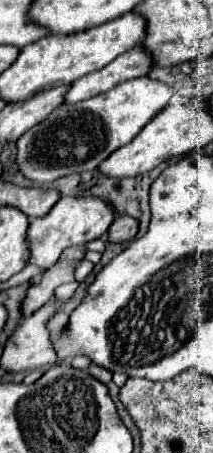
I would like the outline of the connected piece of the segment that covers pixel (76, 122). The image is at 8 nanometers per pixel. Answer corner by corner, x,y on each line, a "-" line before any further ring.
145,76
125,80
115,88
77,104
61,104
47,120
19,138
17,164
27,178
39,184
53,182
73,172
95,170
117,148
129,144
141,132
141,128
167,106
171,94
173,88
169,88
169,84
159,84
159,80

